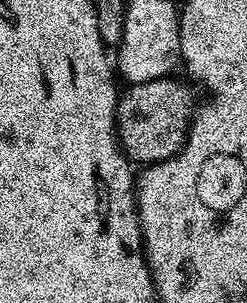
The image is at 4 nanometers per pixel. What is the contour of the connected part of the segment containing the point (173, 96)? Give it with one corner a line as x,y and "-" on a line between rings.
168,75
124,87
124,92
122,89
115,105
115,130
128,160
140,160
140,165
146,166
168,160
183,149
193,119
191,92
173,79

